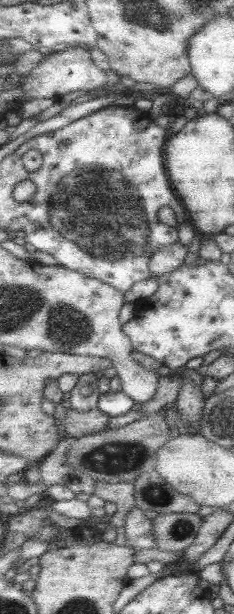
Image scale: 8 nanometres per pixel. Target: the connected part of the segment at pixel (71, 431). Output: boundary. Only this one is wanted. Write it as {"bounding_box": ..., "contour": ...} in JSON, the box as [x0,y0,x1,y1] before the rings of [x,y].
{"bounding_box":[62,408,109,438],"contour":[[[96,408],[85,412],[75,412],[65,409],[65,417],[62,419],[64,436],[79,438],[85,435],[99,433],[108,429],[109,416],[101,413]]]}

